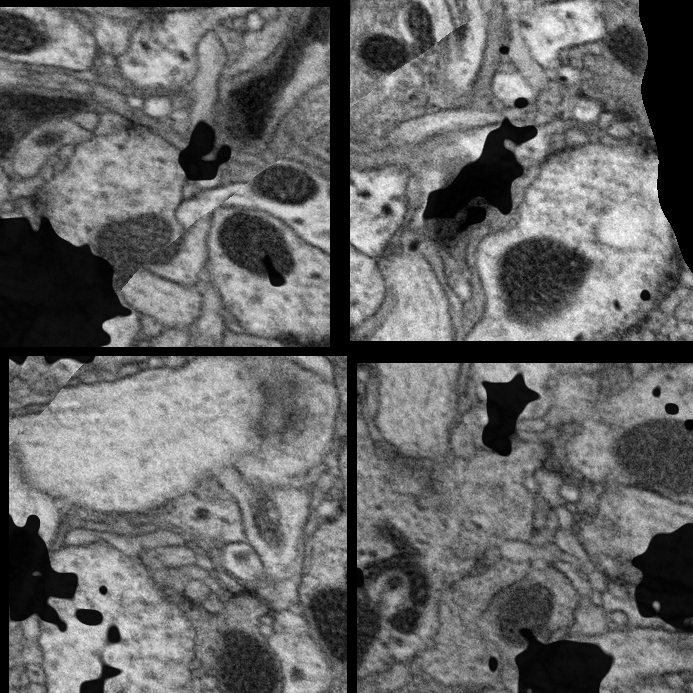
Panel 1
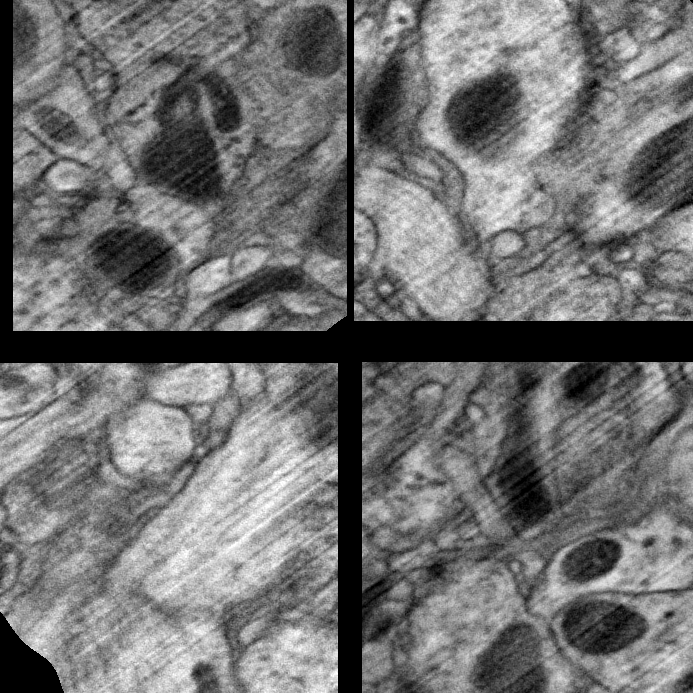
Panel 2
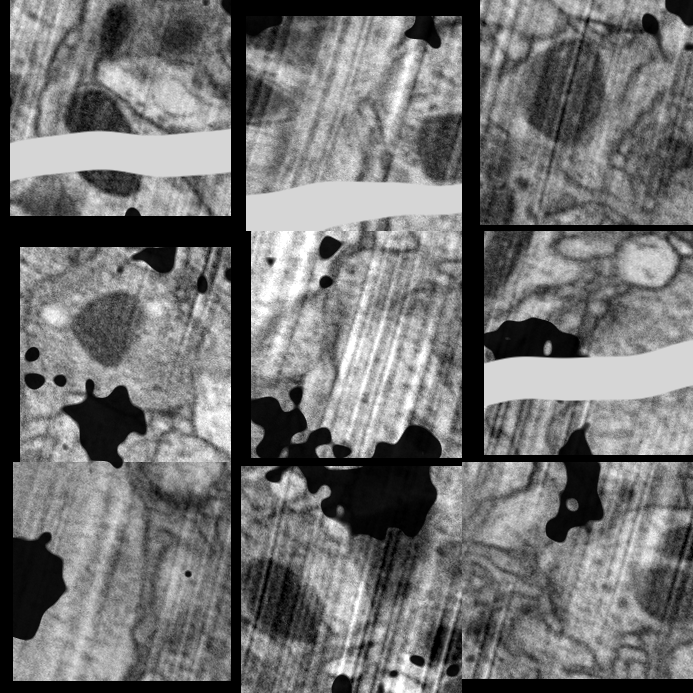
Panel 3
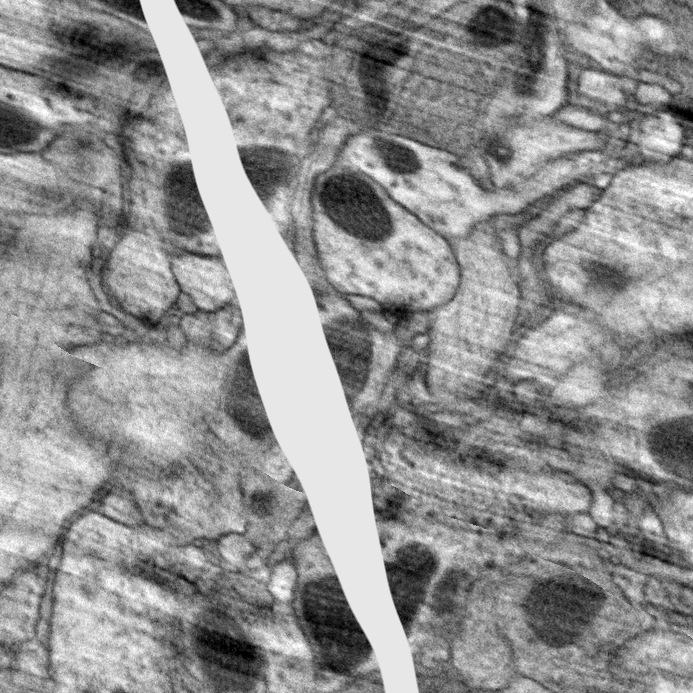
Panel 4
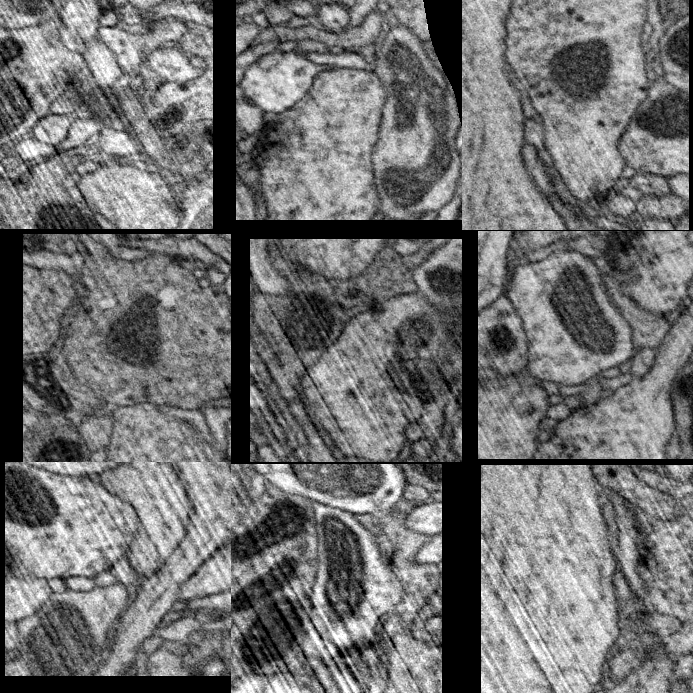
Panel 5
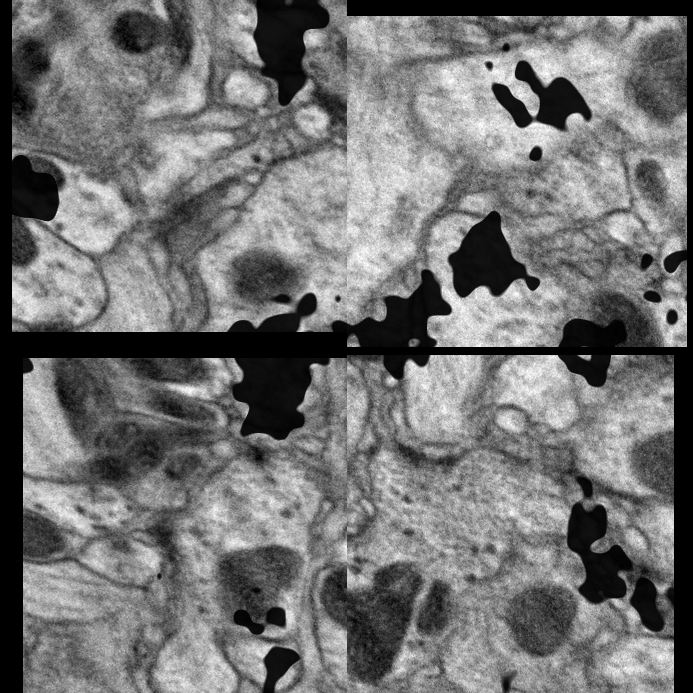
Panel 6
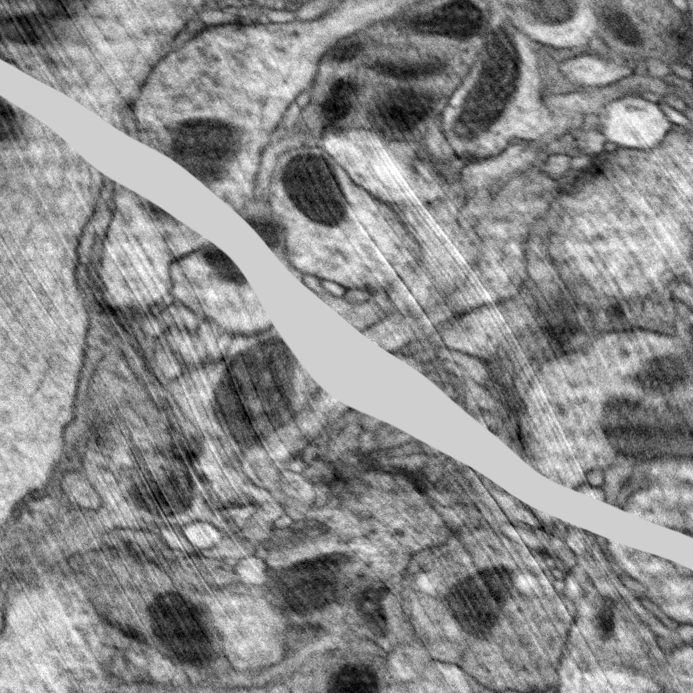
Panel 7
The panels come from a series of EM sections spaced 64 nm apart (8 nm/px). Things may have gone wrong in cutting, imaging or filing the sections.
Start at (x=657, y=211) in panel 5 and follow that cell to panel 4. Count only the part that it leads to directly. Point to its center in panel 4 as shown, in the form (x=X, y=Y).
(x=197, y=329)

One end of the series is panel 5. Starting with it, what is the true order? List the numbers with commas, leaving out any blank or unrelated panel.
5, 7, 3, 4, 6, 2, 1

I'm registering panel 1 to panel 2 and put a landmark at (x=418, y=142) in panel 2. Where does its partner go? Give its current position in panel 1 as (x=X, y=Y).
(x=469, y=258)

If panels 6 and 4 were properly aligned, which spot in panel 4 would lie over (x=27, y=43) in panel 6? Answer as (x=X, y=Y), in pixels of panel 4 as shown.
(x=389, y=28)

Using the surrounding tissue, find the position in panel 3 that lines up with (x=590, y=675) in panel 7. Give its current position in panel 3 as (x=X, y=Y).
(x=223, y=384)

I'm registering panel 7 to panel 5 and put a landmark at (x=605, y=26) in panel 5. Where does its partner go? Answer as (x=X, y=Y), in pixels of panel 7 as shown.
(x=240, y=114)

